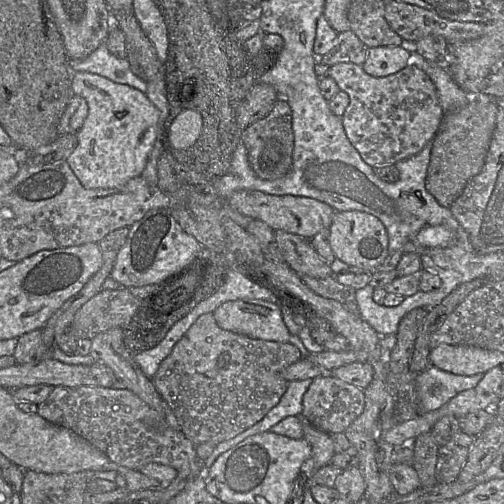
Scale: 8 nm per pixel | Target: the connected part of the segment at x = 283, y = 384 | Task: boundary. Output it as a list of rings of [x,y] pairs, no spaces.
[[[205,313],[197,318],[161,362],[153,384],[175,414],[180,430],[194,445],[204,442],[218,444],[255,425],[279,403],[288,386],[282,371],[302,358],[298,348],[290,342],[253,339],[224,330],[217,325],[213,313]]]

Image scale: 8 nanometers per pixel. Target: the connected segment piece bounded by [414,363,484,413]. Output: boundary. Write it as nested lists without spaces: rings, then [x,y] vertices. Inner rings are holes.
[[[431,363],[415,375],[414,393],[419,413],[437,410],[457,394],[474,389],[484,374],[464,376],[441,370]]]

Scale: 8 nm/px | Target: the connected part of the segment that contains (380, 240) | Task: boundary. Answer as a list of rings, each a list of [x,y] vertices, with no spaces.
[[[337,211],[329,227],[329,244],[336,258],[349,266],[377,271],[390,254],[388,235],[383,223],[375,216],[362,211]]]

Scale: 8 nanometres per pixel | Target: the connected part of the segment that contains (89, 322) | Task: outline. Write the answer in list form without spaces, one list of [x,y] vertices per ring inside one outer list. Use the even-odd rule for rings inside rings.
[[[129,288],[102,289],[75,313],[70,328],[78,338],[92,339],[111,328],[126,327],[140,305]]]

